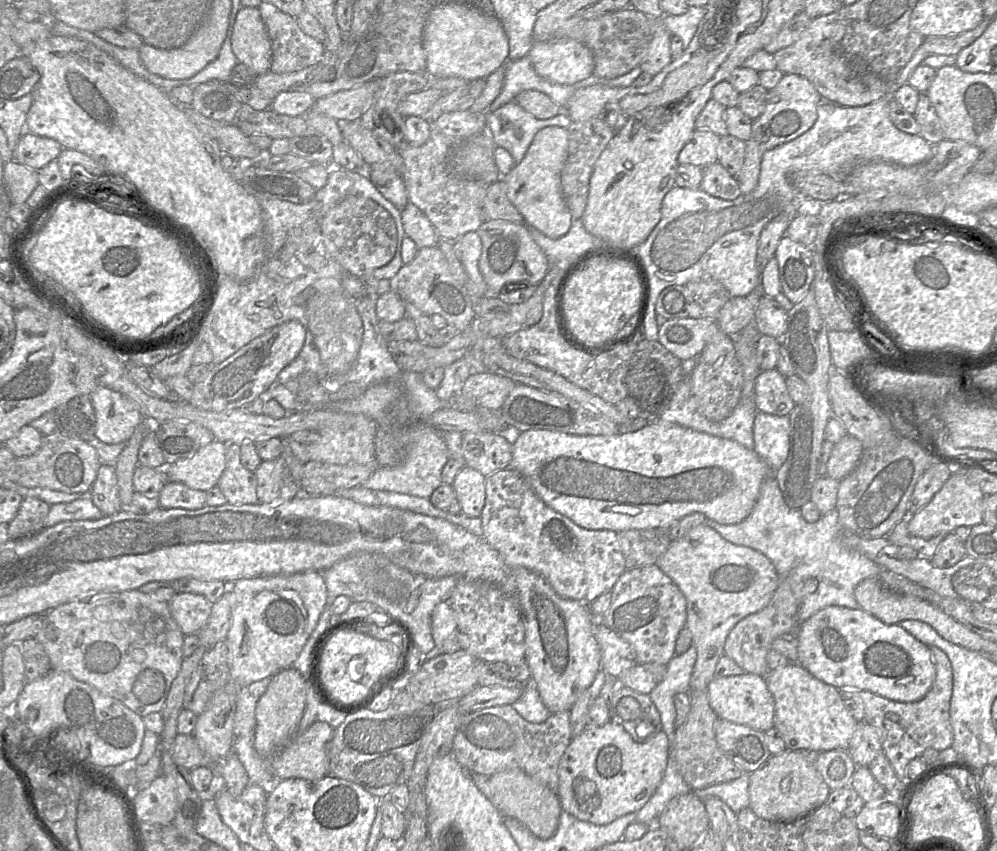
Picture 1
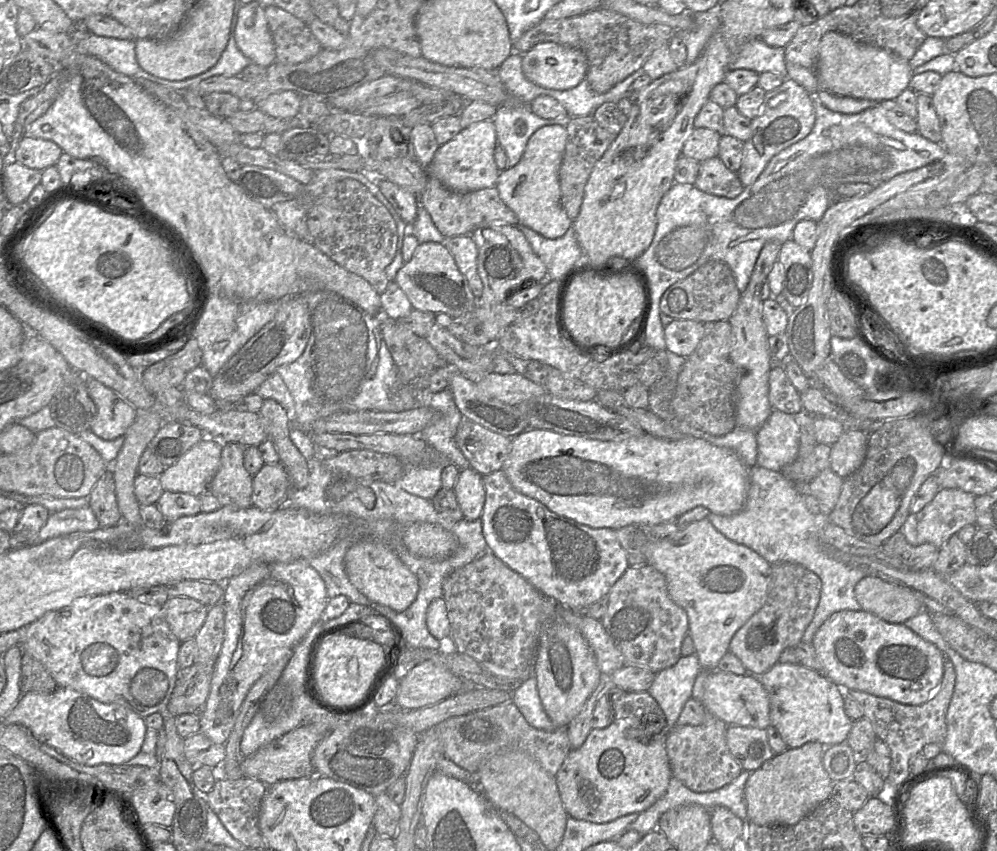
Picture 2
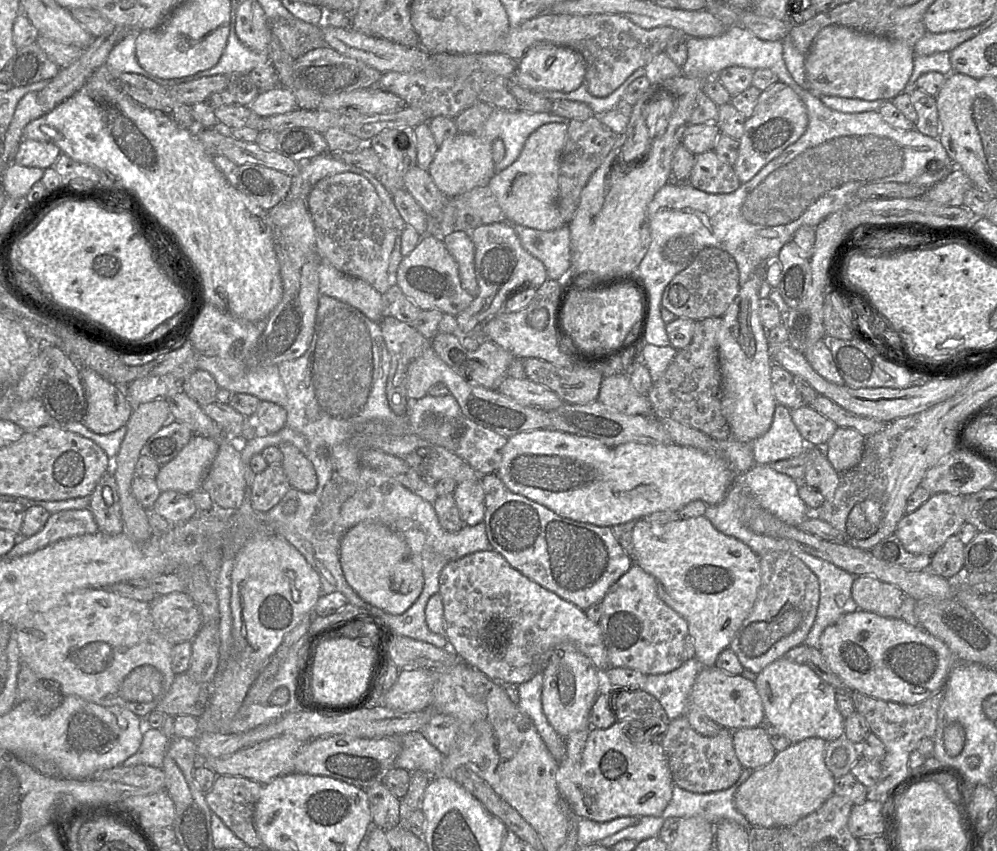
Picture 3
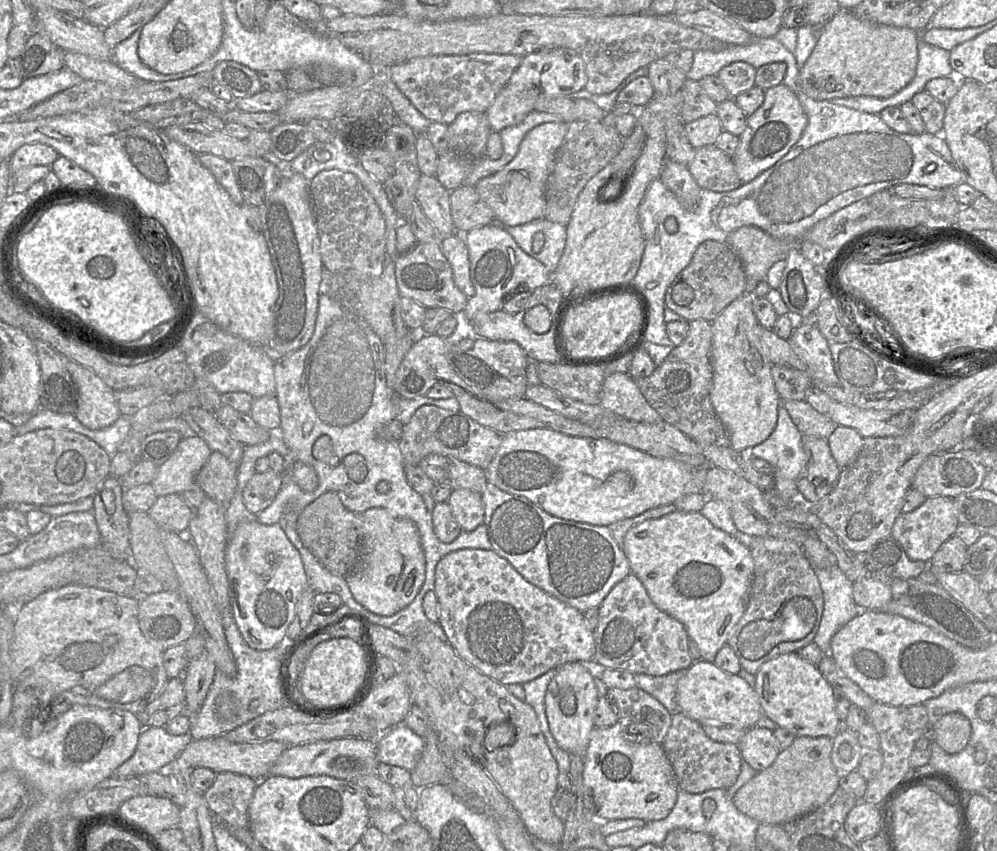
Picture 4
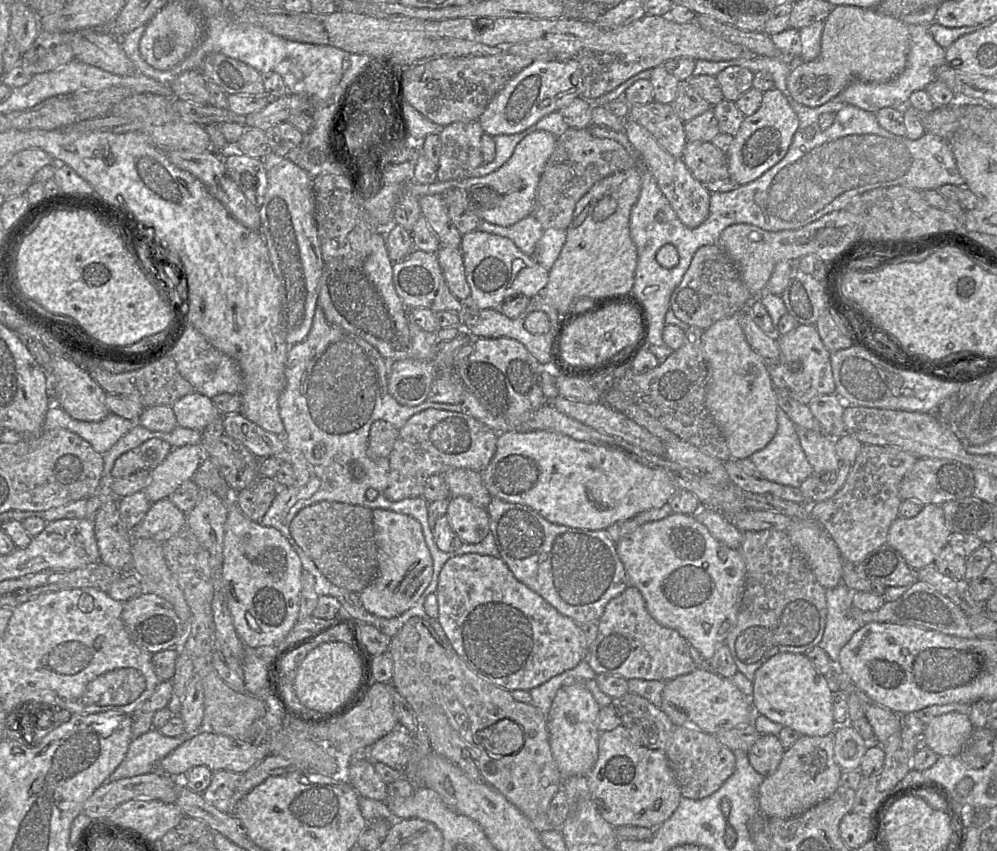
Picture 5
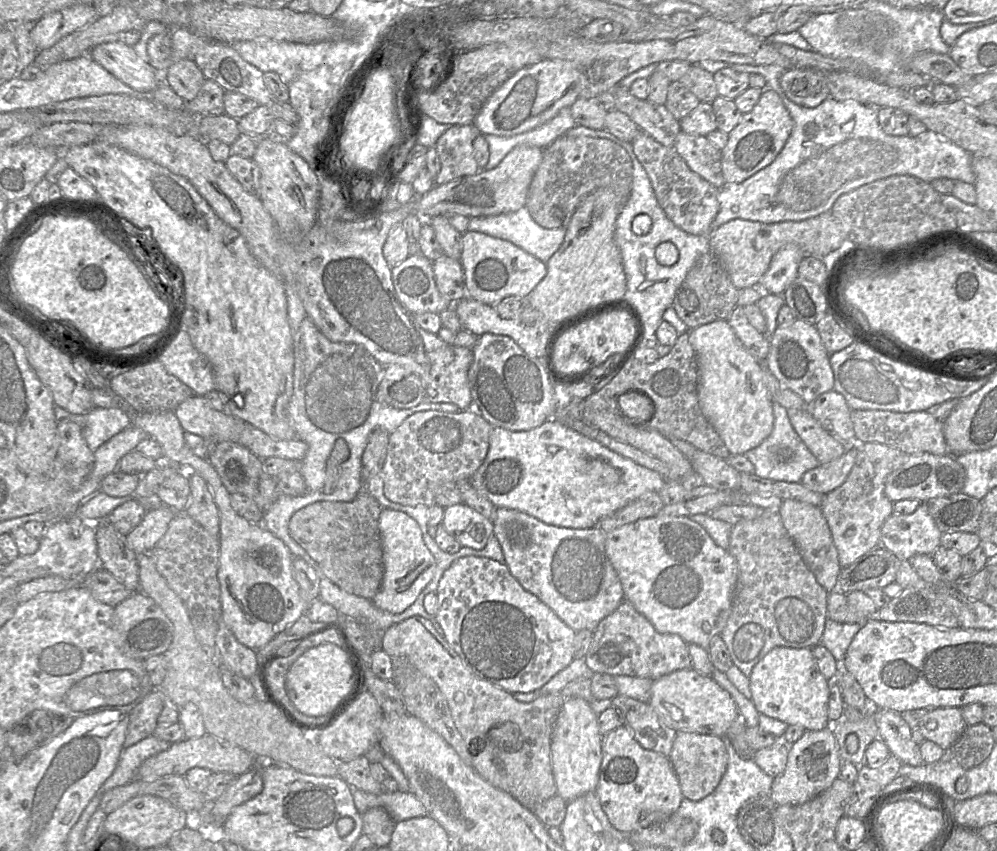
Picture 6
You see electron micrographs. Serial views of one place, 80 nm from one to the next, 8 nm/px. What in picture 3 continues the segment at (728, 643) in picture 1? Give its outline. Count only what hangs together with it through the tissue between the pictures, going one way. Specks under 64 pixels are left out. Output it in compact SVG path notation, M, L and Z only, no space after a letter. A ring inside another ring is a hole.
M782 551L769 552L760 556L760 570L761 583L755 604L729 646L741 665L757 675L769 664L786 656L789 650L805 643L814 624L820 600L817 576L797 556Z

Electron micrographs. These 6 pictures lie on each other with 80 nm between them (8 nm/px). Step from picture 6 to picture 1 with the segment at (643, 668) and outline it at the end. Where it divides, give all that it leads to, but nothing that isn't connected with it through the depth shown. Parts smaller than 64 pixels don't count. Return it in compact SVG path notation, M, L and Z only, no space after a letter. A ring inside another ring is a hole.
M650 565L626 569L612 589L610 608L598 620L630 645L636 664L667 666L676 655L676 640L686 619L685 596L660 567Z

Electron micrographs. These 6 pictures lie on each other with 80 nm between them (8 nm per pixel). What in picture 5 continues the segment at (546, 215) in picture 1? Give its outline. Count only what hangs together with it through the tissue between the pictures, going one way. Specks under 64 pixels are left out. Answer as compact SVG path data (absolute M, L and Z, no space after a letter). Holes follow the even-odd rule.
M532 132L518 143L510 159L499 169L483 177L456 180L458 183L440 196L448 207L459 206L482 221L511 226L528 215L533 215L538 183L556 141L557 137L549 132Z

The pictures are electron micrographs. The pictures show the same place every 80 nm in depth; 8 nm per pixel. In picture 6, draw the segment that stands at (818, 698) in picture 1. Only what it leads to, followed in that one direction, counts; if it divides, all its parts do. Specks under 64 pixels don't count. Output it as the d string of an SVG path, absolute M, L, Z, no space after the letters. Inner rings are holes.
M776 647L752 669L749 677L751 701L760 714L780 720L787 725L802 726L806 731L820 731L828 727L829 681L819 671L812 648Z

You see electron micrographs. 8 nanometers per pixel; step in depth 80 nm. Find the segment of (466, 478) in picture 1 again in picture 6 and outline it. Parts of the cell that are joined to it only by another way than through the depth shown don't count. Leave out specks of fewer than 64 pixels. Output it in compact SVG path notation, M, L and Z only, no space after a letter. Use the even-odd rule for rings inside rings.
M465 503L444 509L442 525L462 547L482 549L493 533L493 523Z

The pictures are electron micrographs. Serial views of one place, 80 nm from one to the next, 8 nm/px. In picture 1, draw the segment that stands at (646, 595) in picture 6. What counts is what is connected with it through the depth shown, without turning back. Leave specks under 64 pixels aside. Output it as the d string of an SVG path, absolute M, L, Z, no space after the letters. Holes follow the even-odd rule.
M706 524L698 525L680 539L671 541L656 565L673 580L687 602L686 627L692 634L692 645L697 651L697 660L690 680L690 691L707 690L710 682L716 677L716 665L724 655L724 645L730 631L739 621L768 605L781 579L772 562L764 554L725 540Z

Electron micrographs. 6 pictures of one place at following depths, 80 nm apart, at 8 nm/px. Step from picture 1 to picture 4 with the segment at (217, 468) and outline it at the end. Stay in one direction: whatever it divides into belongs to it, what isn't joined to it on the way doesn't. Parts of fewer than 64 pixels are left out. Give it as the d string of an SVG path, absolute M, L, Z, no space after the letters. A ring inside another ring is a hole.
M198 436L183 438L172 455L158 467L151 485L157 497L180 494L195 483L195 478L212 451Z

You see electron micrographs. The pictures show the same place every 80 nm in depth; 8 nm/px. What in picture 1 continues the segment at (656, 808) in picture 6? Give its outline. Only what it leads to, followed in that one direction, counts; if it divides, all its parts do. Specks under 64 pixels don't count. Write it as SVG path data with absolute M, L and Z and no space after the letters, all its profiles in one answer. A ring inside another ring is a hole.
M609 721L603 726L586 727L585 730L576 737L573 737L565 753L563 754L558 766L558 789L557 795L563 811L574 816L575 818L587 821L596 825L605 825L613 822L619 817L629 813L637 813L649 801L661 783L669 758L669 741L665 732L660 731L649 741L640 743L636 742L632 736L619 724Z

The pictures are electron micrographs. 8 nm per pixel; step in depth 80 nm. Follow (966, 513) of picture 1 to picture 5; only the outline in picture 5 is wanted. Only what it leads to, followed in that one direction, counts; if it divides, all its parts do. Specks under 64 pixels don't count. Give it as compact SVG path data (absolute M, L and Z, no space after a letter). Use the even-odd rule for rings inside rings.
M924 505L922 510L912 518L896 518L891 524L887 543L896 549L906 561L907 565L914 570L933 564L949 543L951 532L947 528L943 508L941 505Z

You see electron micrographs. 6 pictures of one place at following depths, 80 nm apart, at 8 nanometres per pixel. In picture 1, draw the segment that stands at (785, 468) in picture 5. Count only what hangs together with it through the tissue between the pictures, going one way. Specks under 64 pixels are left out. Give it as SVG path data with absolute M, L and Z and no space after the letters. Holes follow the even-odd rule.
M758 411L754 420L754 450L772 472L786 461L790 447L789 416Z

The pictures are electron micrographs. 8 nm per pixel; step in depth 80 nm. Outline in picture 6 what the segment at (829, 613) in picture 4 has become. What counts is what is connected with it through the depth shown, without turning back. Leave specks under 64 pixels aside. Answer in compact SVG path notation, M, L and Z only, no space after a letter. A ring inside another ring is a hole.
M827 618L820 644L830 651L836 661L843 661L860 629L859 623L839 623Z

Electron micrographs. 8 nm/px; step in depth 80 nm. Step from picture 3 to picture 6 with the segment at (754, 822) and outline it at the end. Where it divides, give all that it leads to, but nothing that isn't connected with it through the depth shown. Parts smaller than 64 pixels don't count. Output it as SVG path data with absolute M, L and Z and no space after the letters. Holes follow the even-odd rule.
M828 727L820 731L806 731L798 741L789 745L785 771L774 778L770 796L778 806L804 804L833 784L840 775L841 765L837 740Z

